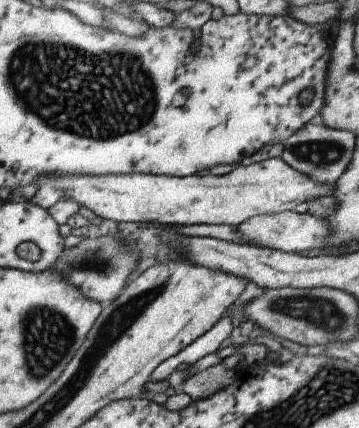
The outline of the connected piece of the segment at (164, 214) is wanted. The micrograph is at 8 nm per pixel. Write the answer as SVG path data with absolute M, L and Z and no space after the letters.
M270 158L268 160L239 166L225 175L213 176L207 173L190 175L187 177L173 177L168 175L154 175L152 173L134 173L131 175L72 175L62 177L61 174L50 177L40 177L34 180L37 190L30 198L30 204L48 209L54 206L58 200L63 200L68 195L82 205L84 209L94 211L103 219L126 222L155 222L161 225L186 225L186 224L229 224L238 227L240 224L252 220L256 216L266 216L283 211L293 211L295 206L301 202L310 204L312 200L320 196L332 196L334 192L334 181L330 184L320 184L313 177L305 173L297 172L290 168L281 158Z

